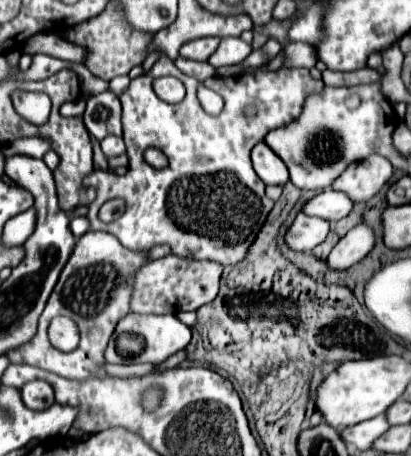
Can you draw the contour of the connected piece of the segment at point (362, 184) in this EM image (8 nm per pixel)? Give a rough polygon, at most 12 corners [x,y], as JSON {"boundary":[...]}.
{"boundary":[[372,154],[330,184],[366,202],[392,180],[388,158]]}

